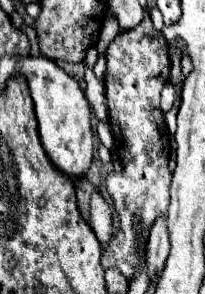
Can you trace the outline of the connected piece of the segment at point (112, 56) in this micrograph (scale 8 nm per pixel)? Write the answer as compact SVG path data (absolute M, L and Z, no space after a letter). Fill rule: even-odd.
M145 16L139 26L119 33L107 48L105 90L109 124L123 170L121 174L107 174L105 182L121 226L103 248L101 264L103 268L117 266L125 278L133 276L133 268L137 268L135 240L147 240L153 220L165 216L169 206L171 172L167 168L167 160L171 146L167 124L159 110L161 88L169 82L169 64L167 40L153 28L149 16ZM135 218L139 220L141 230L135 230Z

